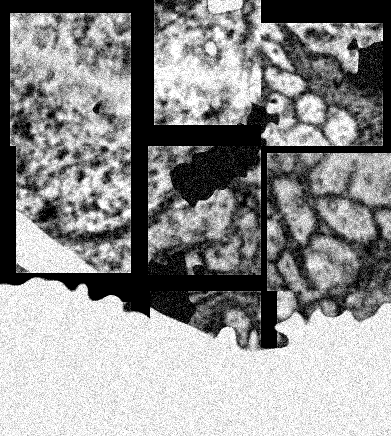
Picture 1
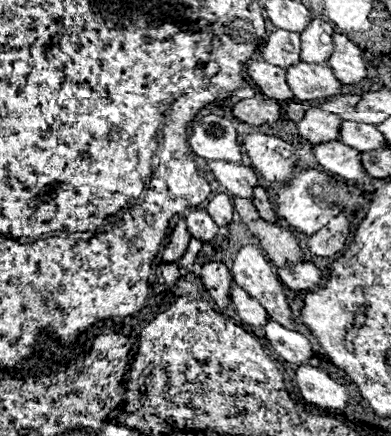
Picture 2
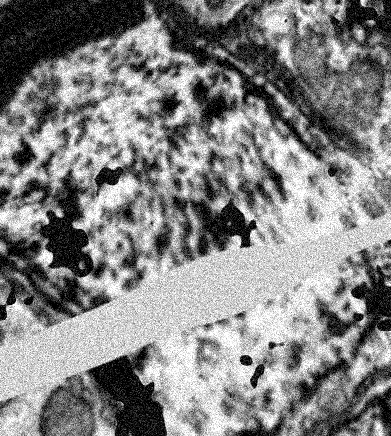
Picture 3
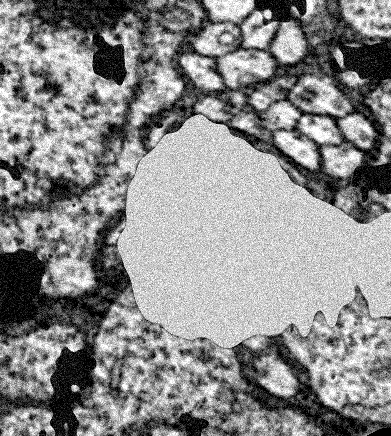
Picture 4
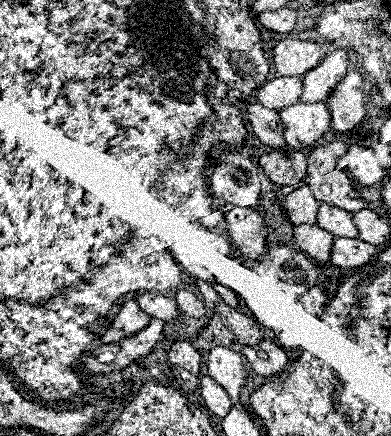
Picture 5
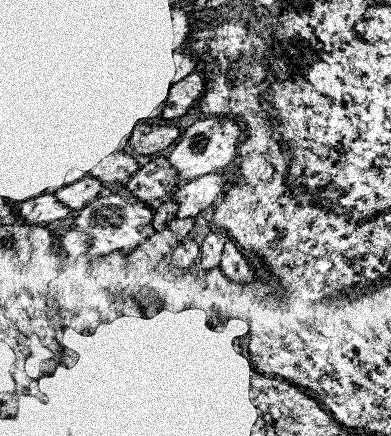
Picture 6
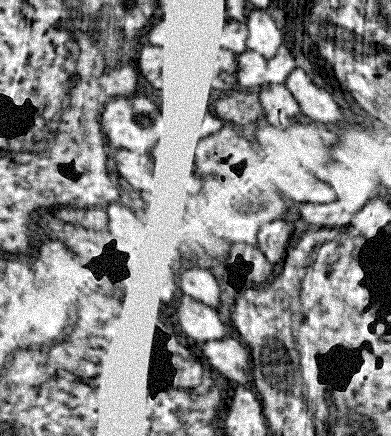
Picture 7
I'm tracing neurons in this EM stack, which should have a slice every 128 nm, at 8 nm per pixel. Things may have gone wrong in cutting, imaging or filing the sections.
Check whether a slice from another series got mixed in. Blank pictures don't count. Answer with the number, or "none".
3

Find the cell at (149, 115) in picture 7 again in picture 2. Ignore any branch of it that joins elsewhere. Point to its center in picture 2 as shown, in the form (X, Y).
(212, 138)

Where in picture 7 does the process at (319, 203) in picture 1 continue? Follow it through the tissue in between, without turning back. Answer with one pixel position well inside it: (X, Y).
(296, 185)

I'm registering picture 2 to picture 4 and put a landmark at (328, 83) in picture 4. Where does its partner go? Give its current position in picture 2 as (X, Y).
(381, 96)

